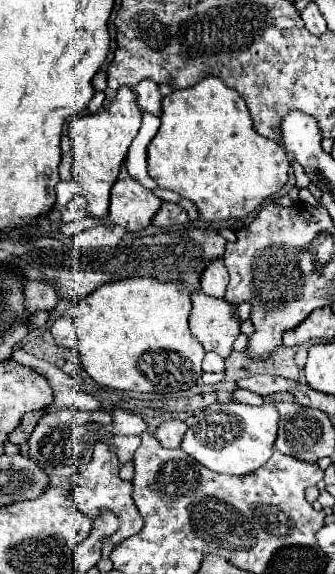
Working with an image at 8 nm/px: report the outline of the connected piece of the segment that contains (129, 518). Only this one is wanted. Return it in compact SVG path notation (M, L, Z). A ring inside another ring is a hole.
M98 443L96 449L94 449L94 459L90 463L86 463L84 467L80 467L80 475L72 477L72 481L70 481L76 507L86 517L94 519L96 515L100 515L102 507L114 511L120 517L120 529L110 539L106 539L106 543L102 547L102 557L110 557L110 553L114 551L114 547L118 543L122 543L124 539L136 535L144 525L144 519L142 519L142 515L138 513L138 509L136 509L134 501L132 501L132 483L122 481L120 475L118 475L118 469L120 469L120 463L118 463L116 455L110 451L110 447L106 443Z

